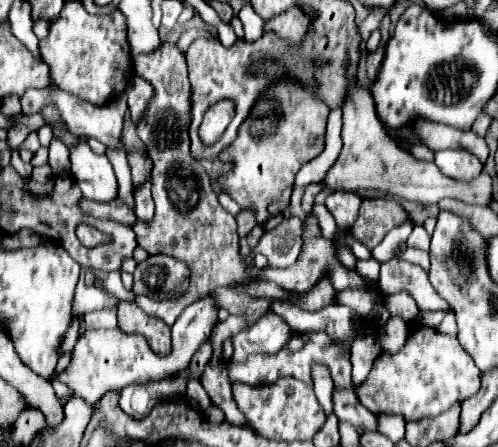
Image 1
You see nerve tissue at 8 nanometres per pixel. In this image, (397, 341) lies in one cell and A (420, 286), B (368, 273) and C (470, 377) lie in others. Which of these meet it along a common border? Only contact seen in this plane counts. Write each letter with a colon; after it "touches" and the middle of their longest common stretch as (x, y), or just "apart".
A: apart
B: apart
C: touches (403, 345)

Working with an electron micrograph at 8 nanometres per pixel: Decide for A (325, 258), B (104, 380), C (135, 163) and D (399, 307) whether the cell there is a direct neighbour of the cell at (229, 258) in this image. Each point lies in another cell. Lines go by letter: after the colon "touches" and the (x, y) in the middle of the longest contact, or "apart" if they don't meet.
A: touches (279, 276)
B: touches (185, 308)
C: touches (152, 165)
D: apart

